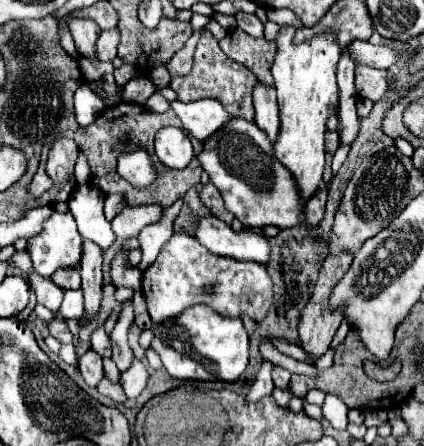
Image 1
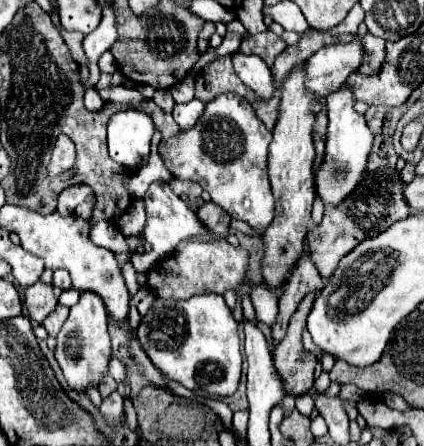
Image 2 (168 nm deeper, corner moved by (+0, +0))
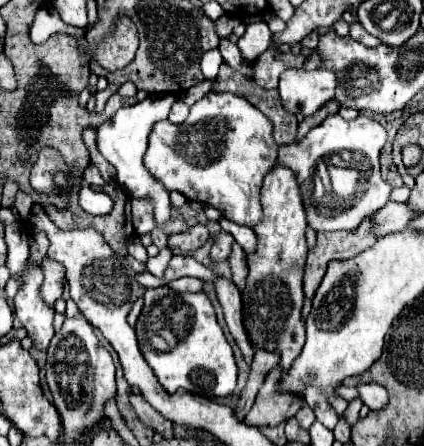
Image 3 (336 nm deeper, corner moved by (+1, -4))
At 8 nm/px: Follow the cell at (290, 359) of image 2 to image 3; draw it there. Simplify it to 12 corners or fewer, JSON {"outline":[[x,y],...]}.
{"outline":[[280,366],[266,376],[246,424],[274,428],[302,398],[278,392]]}

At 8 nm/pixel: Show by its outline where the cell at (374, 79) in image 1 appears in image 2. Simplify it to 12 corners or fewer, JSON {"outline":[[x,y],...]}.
{"outline":[[367,34],[365,60],[357,72],[375,76],[383,64],[385,42]]}

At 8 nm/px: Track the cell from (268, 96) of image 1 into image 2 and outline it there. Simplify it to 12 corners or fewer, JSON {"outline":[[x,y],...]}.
{"outline":[[233,54],[233,66],[245,86],[271,100],[275,80],[259,56]]}

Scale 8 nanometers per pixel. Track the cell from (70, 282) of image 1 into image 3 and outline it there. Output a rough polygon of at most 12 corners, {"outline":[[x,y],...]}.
{"outline":[[44,258],[42,298],[48,306],[62,296],[64,268]]}

